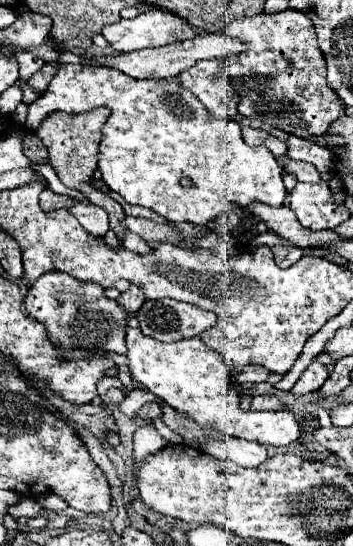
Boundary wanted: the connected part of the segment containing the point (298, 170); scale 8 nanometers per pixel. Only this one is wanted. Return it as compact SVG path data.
M287 156L279 158L279 164L287 166L289 172L295 172L293 176L297 176L299 182L321 182L321 174L319 174L317 168L313 168L311 164L305 164L305 162L293 162L293 160L289 160Z

